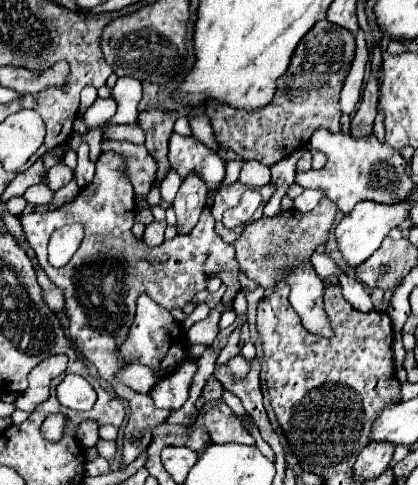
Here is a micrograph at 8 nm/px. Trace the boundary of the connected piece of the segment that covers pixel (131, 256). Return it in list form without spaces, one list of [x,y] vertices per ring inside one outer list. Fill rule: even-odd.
[[[103,152],[95,166],[97,172],[93,182],[85,186],[73,202],[63,204],[61,208],[47,214],[25,214],[21,218],[21,224],[27,242],[39,258],[41,268],[45,270],[49,280],[59,290],[63,290],[63,314],[69,320],[69,338],[73,340],[75,350],[79,350],[87,360],[93,360],[99,374],[113,386],[113,390],[121,398],[127,398],[131,404],[131,416],[123,432],[123,466],[127,466],[143,452],[145,444],[151,438],[151,428],[159,426],[169,416],[167,410],[155,408],[149,394],[137,394],[131,388],[115,382],[115,372],[125,366],[115,348],[127,336],[139,294],[151,294],[165,308],[183,308],[199,290],[205,290],[207,278],[217,276],[227,286],[226,310],[230,310],[235,296],[241,292],[241,284],[233,246],[225,244],[213,230],[215,222],[211,208],[203,208],[197,226],[187,236],[163,240],[163,244],[159,246],[147,246],[143,238],[139,240],[131,232],[135,192],[129,180],[115,170],[115,154]],[[65,222],[81,222],[85,226],[85,238],[79,250],[63,268],[53,268],[47,260],[47,245],[52,233],[65,226]],[[133,430],[141,432],[141,440],[133,442]]]

